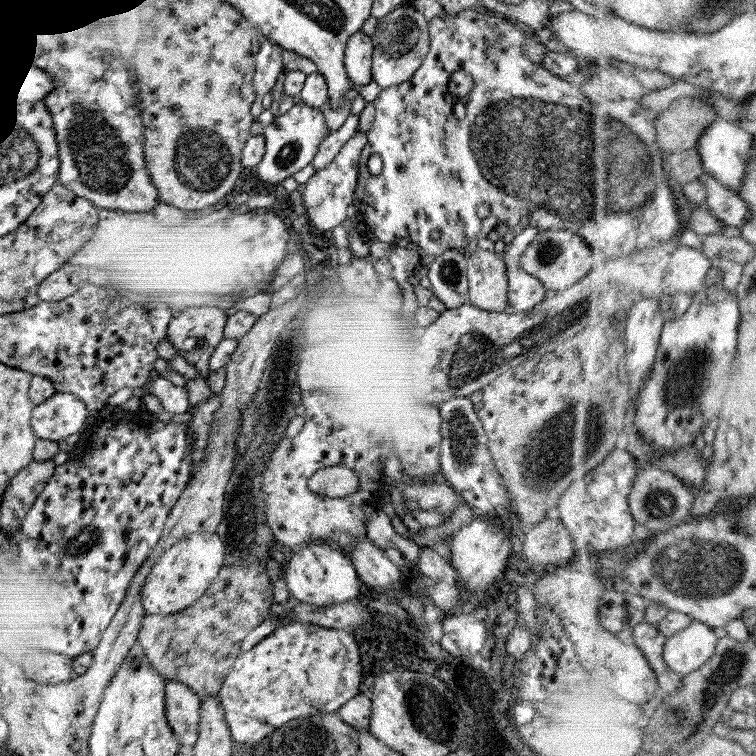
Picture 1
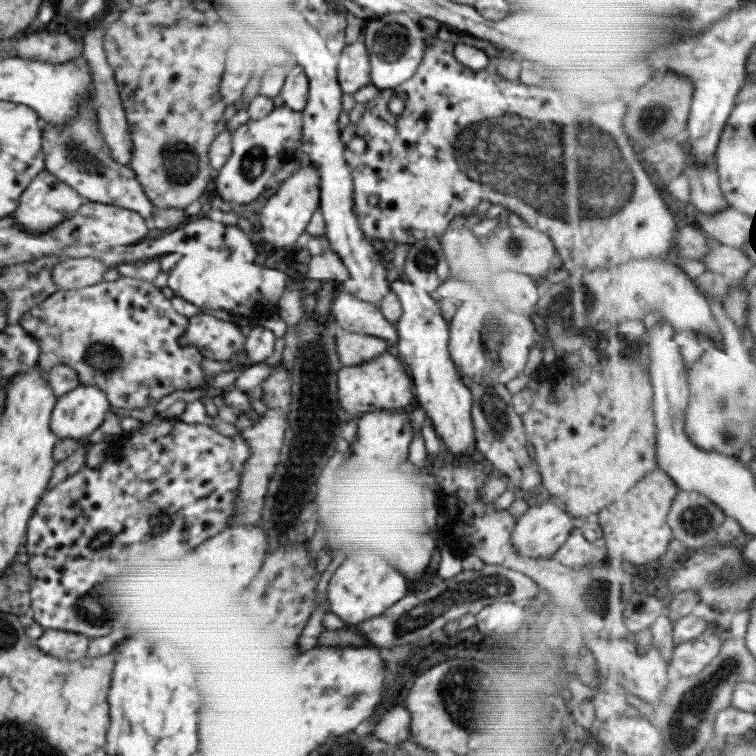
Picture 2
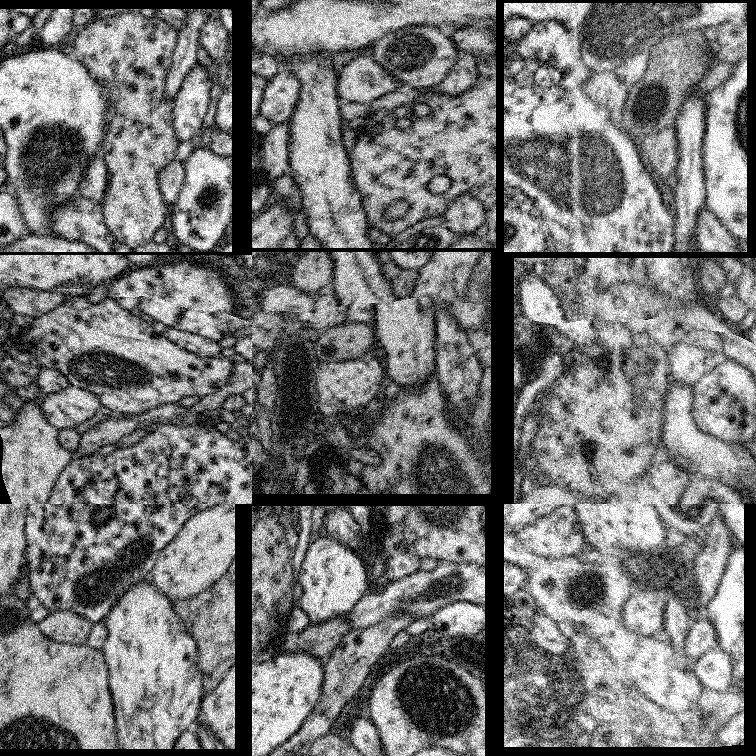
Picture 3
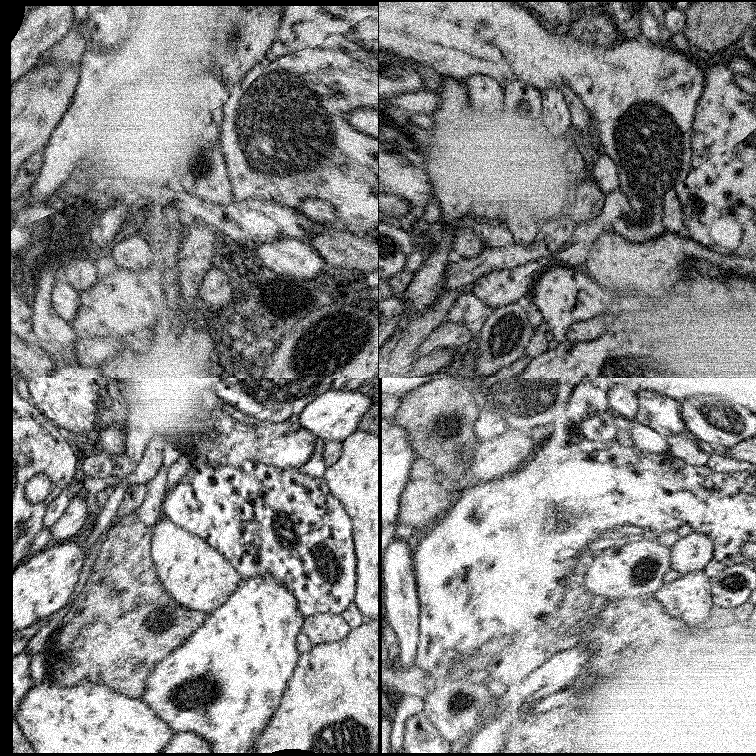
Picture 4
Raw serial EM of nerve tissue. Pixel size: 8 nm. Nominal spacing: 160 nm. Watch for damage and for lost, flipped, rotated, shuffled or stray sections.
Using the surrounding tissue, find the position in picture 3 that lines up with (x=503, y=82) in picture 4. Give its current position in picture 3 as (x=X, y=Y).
(x=264, y=76)

